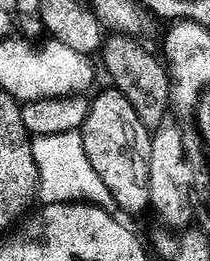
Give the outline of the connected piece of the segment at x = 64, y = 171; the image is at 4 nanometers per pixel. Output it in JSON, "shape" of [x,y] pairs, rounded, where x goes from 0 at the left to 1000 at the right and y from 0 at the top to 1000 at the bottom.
{"shape":[[[352,517],[181,525],[162,540],[157,579],[195,663],[195,751],[200,762],[210,751],[224,782],[410,774],[514,805],[552,793],[548,755],[529,747],[519,713],[500,713],[490,678],[414,594],[414,571],[367,548]]]}

